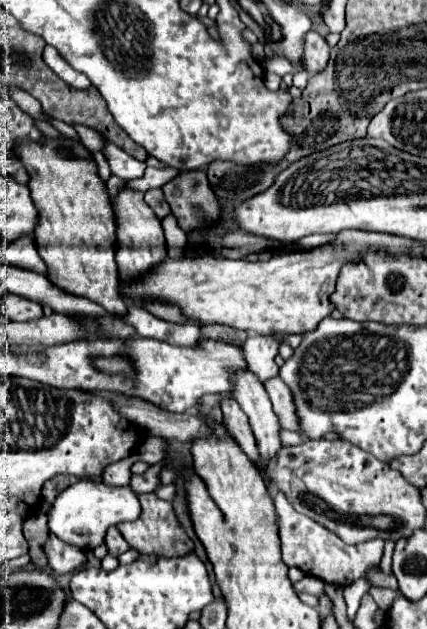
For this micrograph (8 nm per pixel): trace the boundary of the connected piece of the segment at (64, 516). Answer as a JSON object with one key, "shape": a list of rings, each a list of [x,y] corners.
{"shape":[[[80,479],[56,497],[52,511],[48,515],[48,527],[60,539],[72,545],[78,545],[82,549],[94,549],[104,543],[108,527],[118,525],[122,521],[136,521],[140,513],[142,513],[142,505],[138,501],[136,491],[130,485],[112,487],[102,481]]]}

